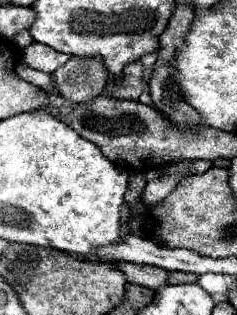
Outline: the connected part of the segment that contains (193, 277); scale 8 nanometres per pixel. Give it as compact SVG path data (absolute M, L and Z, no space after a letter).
M169 272L169 284L187 284L187 282L197 282L197 274L187 274L187 272Z

